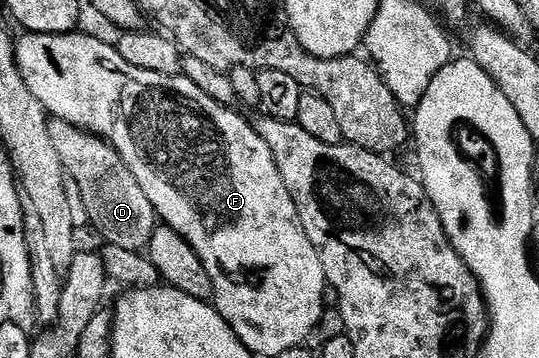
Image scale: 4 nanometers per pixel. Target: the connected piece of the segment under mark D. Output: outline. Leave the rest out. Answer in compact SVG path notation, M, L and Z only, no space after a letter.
M52 120L49 135L53 135L53 147L61 155L64 174L72 177L81 190L90 228L95 228L106 244L125 247L125 251L146 250L157 224L155 208L118 151L102 137L64 121Z

